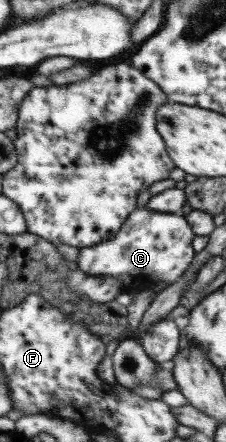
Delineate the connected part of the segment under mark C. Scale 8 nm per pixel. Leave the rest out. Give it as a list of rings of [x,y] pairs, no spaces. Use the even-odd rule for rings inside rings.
[[[146,207],[131,211],[123,225],[108,241],[102,241],[94,246],[78,250],[76,264],[78,270],[89,276],[110,276],[116,278],[122,292],[137,293],[155,285],[169,286],[174,283],[186,271],[195,253],[191,247],[192,233],[188,222],[180,213],[160,213]]]

